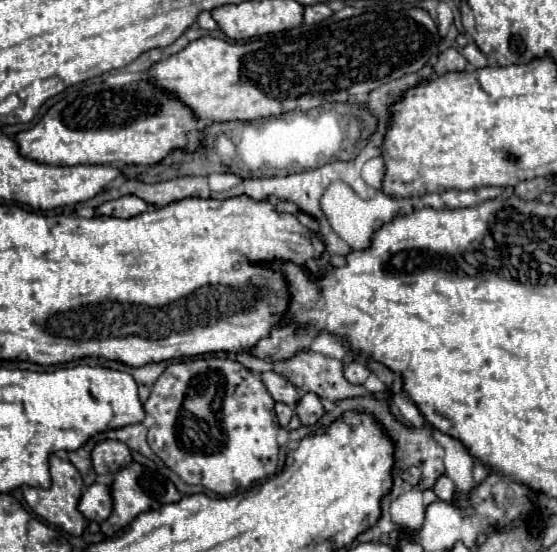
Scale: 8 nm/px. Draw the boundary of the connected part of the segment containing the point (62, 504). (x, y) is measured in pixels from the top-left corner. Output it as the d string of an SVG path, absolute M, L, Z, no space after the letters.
M51 456L51 480L53 480L53 484L47 490L45 488L29 488L29 486L25 486L23 496L25 496L27 504L33 508L33 512L37 512L49 524L55 524L55 526L63 528L71 536L81 536L85 532L85 528L87 528L87 520L77 508L79 498L81 498L81 490L83 490L81 474L77 472L77 468L71 462L65 462L59 456Z

